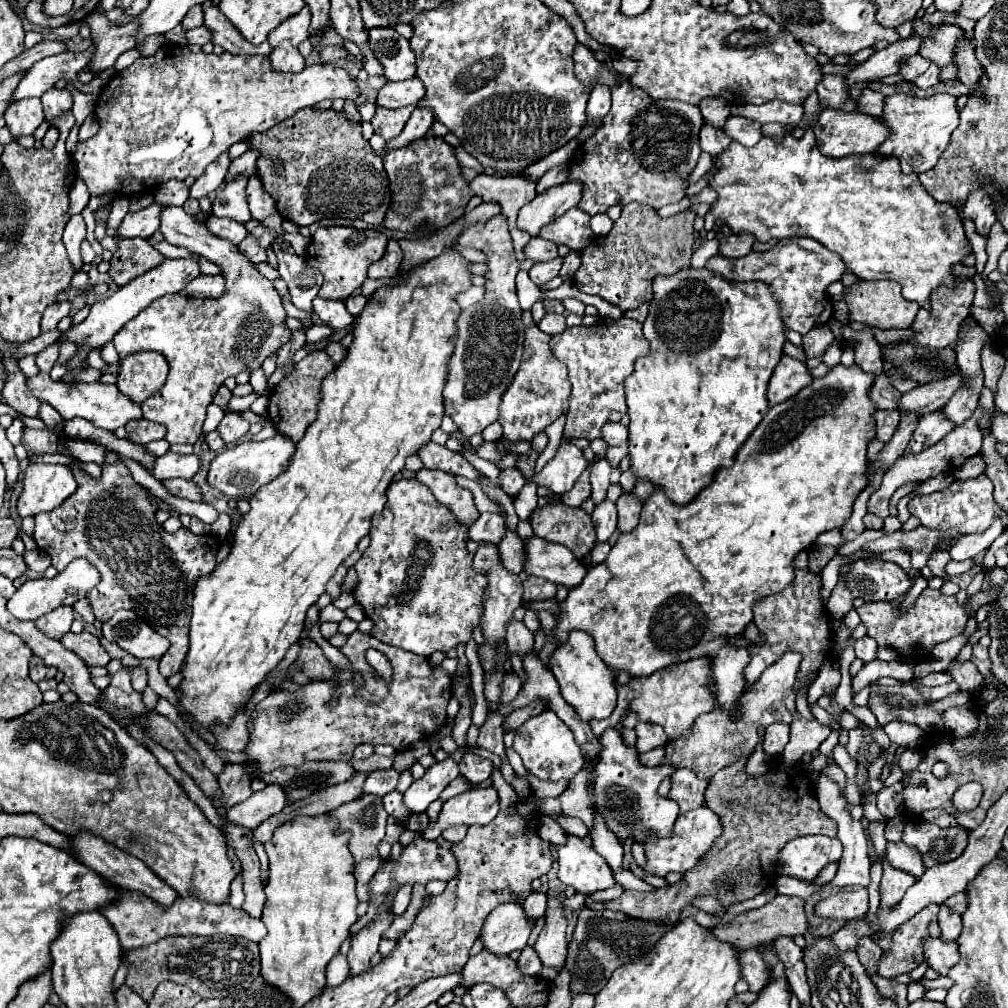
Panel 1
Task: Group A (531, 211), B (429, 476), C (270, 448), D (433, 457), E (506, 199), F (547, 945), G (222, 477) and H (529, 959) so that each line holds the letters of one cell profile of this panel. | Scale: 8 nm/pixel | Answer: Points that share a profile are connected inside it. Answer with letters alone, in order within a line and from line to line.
A
B
C G
D
E
F
H

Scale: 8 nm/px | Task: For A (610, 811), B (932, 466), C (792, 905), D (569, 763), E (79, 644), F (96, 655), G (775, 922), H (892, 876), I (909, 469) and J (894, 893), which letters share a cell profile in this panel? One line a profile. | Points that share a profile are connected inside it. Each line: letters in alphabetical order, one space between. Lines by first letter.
A
B I
C G
D
E F
H J

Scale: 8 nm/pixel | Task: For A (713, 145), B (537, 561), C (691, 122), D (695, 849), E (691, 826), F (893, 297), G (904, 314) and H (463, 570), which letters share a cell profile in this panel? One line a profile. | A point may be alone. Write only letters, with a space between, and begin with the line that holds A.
A
B
C
D E
F G
H

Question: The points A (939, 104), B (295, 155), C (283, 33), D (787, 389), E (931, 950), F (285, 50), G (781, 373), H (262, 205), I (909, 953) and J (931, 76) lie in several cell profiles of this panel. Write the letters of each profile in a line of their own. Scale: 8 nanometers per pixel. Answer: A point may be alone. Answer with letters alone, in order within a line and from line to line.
A
B
C
D G
E
F
H
I
J

